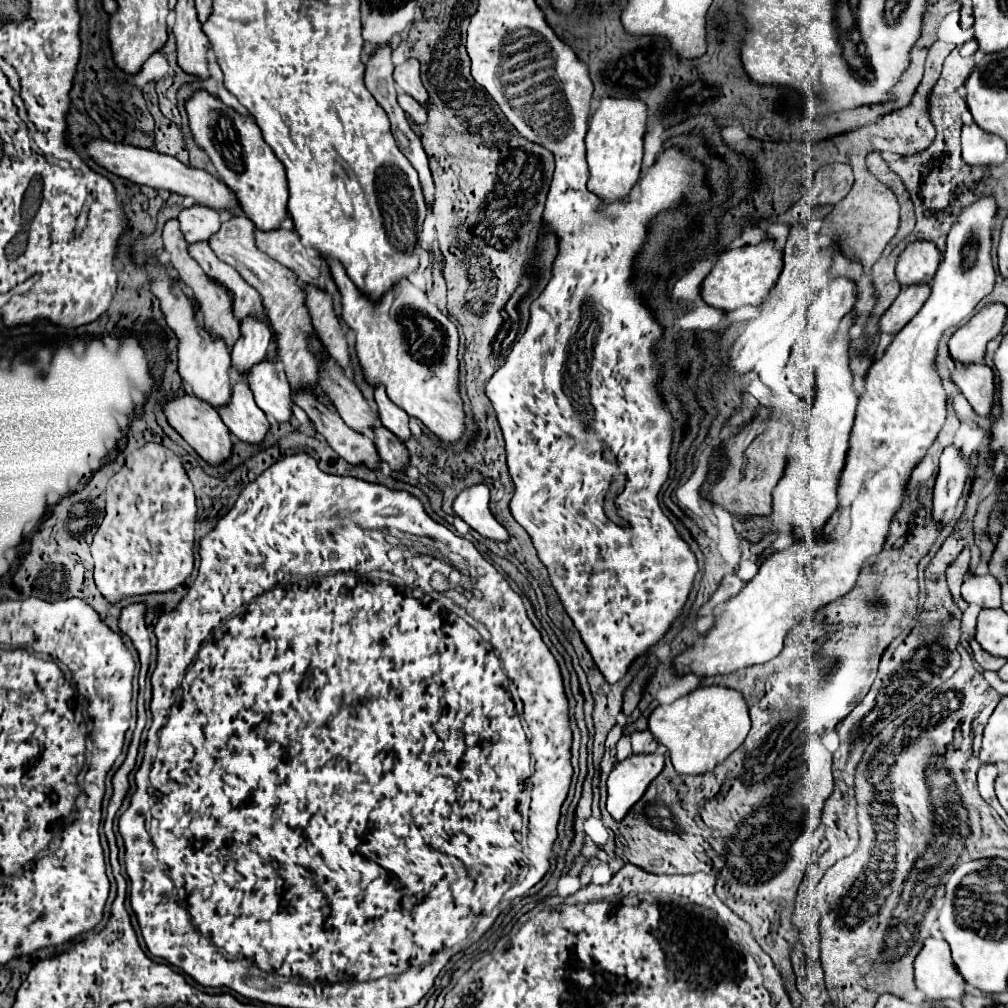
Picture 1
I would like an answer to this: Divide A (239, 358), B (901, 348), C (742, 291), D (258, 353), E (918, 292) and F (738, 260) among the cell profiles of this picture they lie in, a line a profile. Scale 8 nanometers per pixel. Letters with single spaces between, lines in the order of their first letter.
A D
B
C F
E

